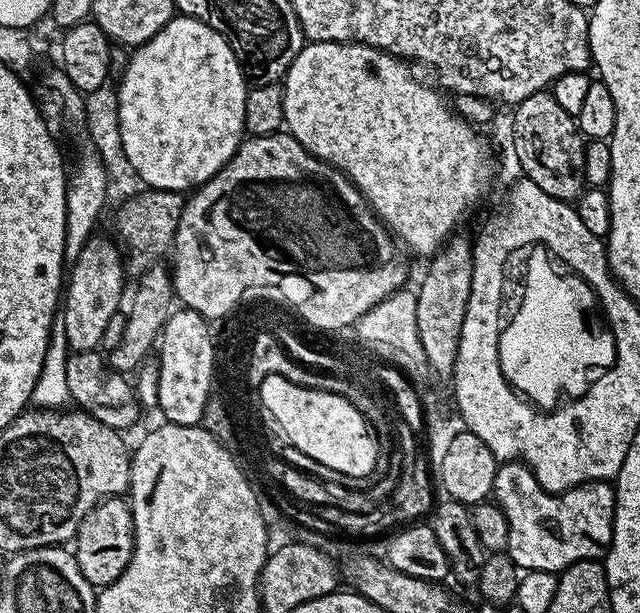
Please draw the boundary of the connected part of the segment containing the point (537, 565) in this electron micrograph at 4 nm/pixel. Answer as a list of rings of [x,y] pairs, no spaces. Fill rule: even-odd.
[[[510,460],[497,467],[492,496],[502,514],[506,514],[510,528],[506,551],[517,569],[559,574],[579,560],[600,560],[607,556],[616,517],[616,494],[611,483],[596,480],[569,492],[548,492],[527,464]]]

